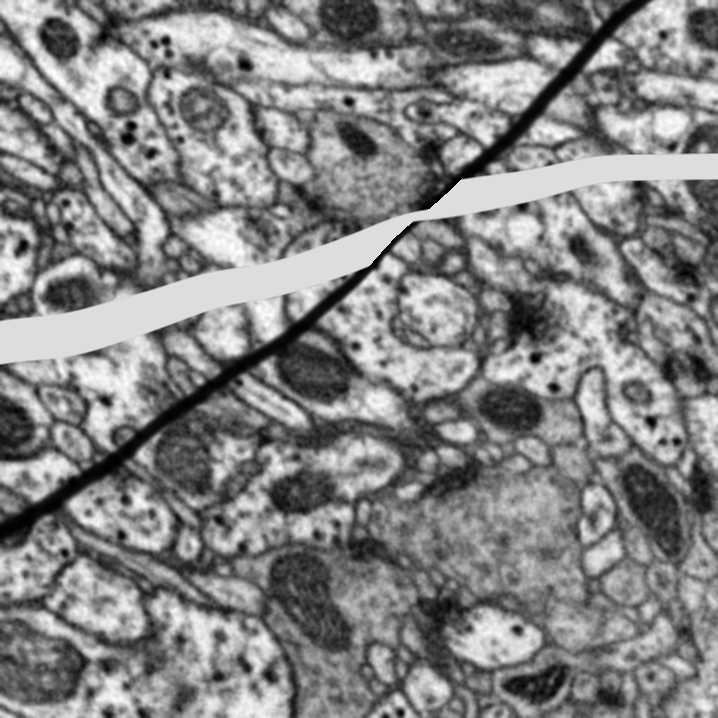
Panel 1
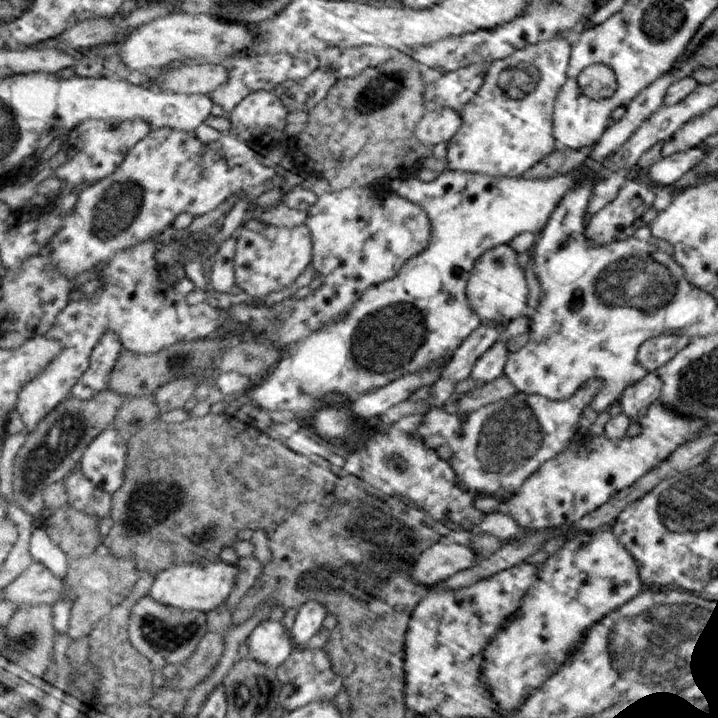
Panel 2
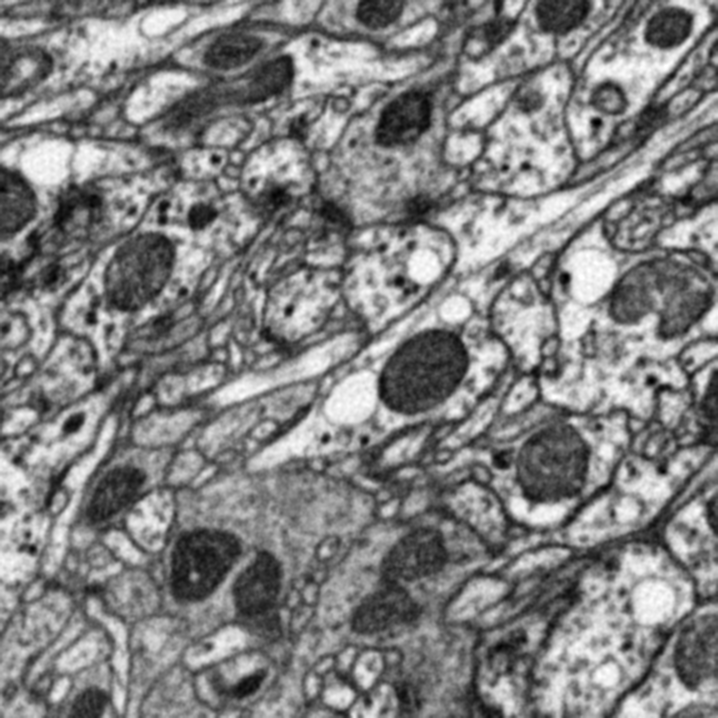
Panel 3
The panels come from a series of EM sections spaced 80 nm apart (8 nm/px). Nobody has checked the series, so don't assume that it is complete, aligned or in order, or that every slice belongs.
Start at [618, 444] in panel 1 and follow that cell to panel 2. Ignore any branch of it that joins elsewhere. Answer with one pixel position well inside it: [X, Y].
[110, 350]

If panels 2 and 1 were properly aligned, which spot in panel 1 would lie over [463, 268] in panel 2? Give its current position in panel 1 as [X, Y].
[261, 328]

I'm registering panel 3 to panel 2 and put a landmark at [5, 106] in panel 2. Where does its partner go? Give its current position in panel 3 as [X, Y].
[20, 176]

